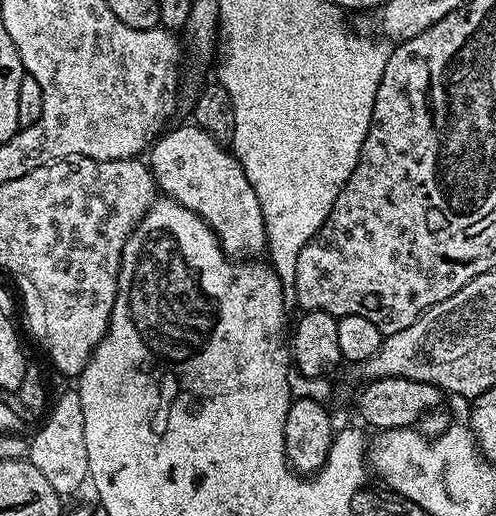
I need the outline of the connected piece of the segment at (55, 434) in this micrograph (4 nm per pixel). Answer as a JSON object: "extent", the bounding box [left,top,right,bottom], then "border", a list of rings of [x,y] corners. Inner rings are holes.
{"extent":[29,389,89,497],"border":[[[76,389],[65,391],[57,399],[49,420],[38,429],[29,439],[29,462],[47,477],[47,482],[55,493],[62,497],[73,495],[81,486],[86,486],[89,479],[87,465],[87,441],[83,433],[83,405],[79,401]]]}

